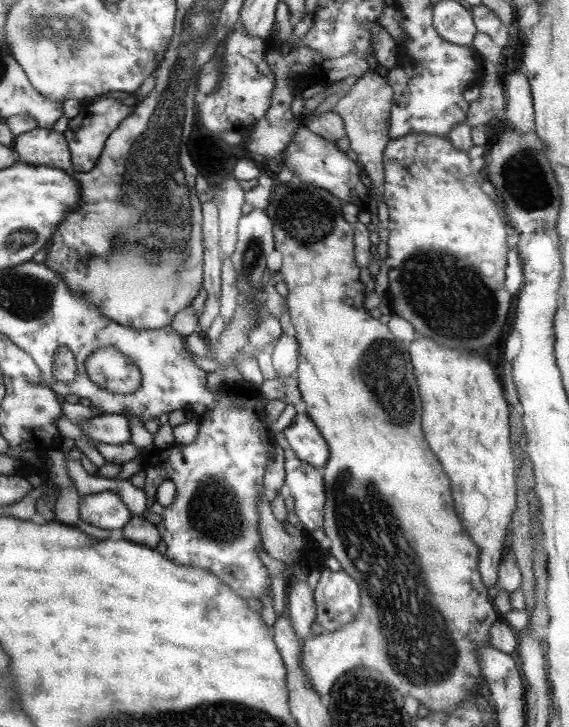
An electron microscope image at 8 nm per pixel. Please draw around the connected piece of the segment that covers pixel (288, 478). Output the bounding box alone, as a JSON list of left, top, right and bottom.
[285,455,325,534]

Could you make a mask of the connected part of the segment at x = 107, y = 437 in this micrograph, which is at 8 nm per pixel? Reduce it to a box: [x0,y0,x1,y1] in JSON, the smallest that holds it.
[74,413,131,444]

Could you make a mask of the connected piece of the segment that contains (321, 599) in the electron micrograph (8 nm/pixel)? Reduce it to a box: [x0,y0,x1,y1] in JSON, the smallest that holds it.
[314,568,360,631]

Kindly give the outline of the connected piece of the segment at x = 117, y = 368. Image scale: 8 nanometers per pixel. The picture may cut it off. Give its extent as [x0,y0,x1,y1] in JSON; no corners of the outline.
[84,346,142,394]

